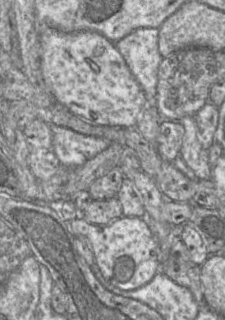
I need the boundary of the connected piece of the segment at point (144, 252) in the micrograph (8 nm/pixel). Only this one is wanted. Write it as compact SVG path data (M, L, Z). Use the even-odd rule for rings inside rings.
M122 216L108 224L92 224L82 217L69 222L71 233L85 236L92 245L95 263L103 277L115 287L133 290L150 282L160 271L160 246L147 217Z

